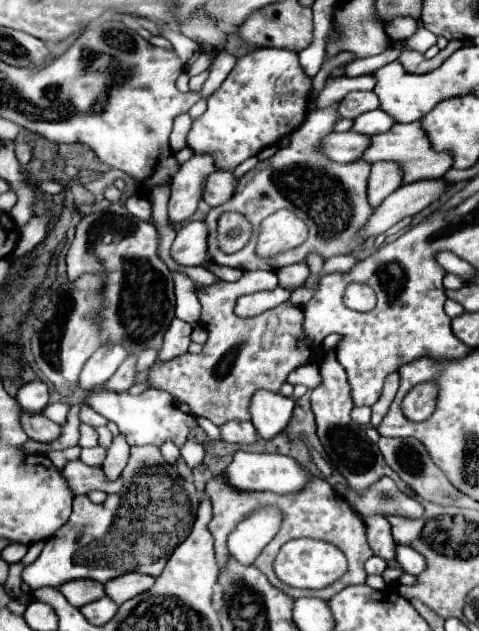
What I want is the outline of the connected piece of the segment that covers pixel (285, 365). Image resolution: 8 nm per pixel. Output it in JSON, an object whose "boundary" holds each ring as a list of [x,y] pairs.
{"boundary":[[[258,270],[244,271],[238,282],[220,282],[204,290],[198,288],[198,300],[202,304],[200,324],[208,330],[208,342],[202,354],[186,353],[176,360],[154,364],[148,374],[152,388],[168,390],[178,402],[188,404],[194,416],[204,416],[216,426],[228,420],[250,420],[250,396],[260,388],[278,392],[286,376],[308,364],[312,354],[310,348],[298,348],[302,346],[302,308],[286,302],[254,318],[240,318],[234,314],[238,296],[272,290],[277,285],[276,272]]]}

